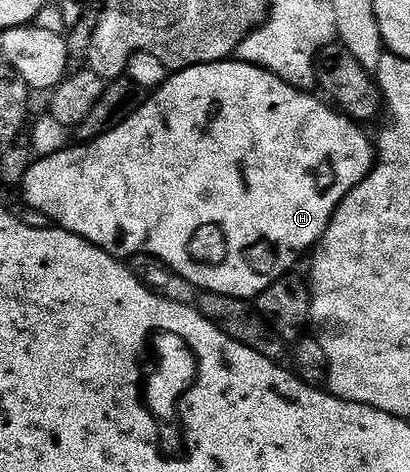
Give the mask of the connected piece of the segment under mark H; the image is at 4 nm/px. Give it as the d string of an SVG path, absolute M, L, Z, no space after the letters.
M225 61L222 63L207 63L206 65L194 65L185 71L177 71L169 74L168 80L163 83L161 87L157 87L155 91L151 92L145 98L144 102L140 104L134 114L126 121L122 121L122 125L118 125L114 129L110 129L110 133L106 133L102 137L93 139L91 143L80 143L79 145L69 145L64 150L54 153L53 155L45 155L37 158L32 164L28 166L28 172L24 178L24 186L22 188L22 199L25 199L27 206L42 213L55 226L59 227L61 231L69 231L78 237L82 237L90 245L94 245L98 249L102 249L107 255L115 255L117 259L124 261L129 257L151 257L158 262L163 263L165 267L169 267L174 273L178 273L182 277L186 277L186 281L190 281L192 286L199 289L201 292L209 291L210 293L218 293L225 295L231 299L246 299L249 301L255 300L256 296L261 295L262 292L271 285L274 281L285 278L289 274L288 271L300 258L307 256L309 252L315 248L319 243L320 238L326 233L326 229L330 225L330 221L334 217L334 213L338 209L341 201L353 191L359 183L372 172L372 165L374 162L374 143L368 135L364 132L365 128L357 123L355 119L349 119L347 115L336 110L335 106L329 105L323 98L315 99L314 96L307 93L298 87L291 87L287 79L270 73L265 67L256 67L253 63L242 63L239 61Z

